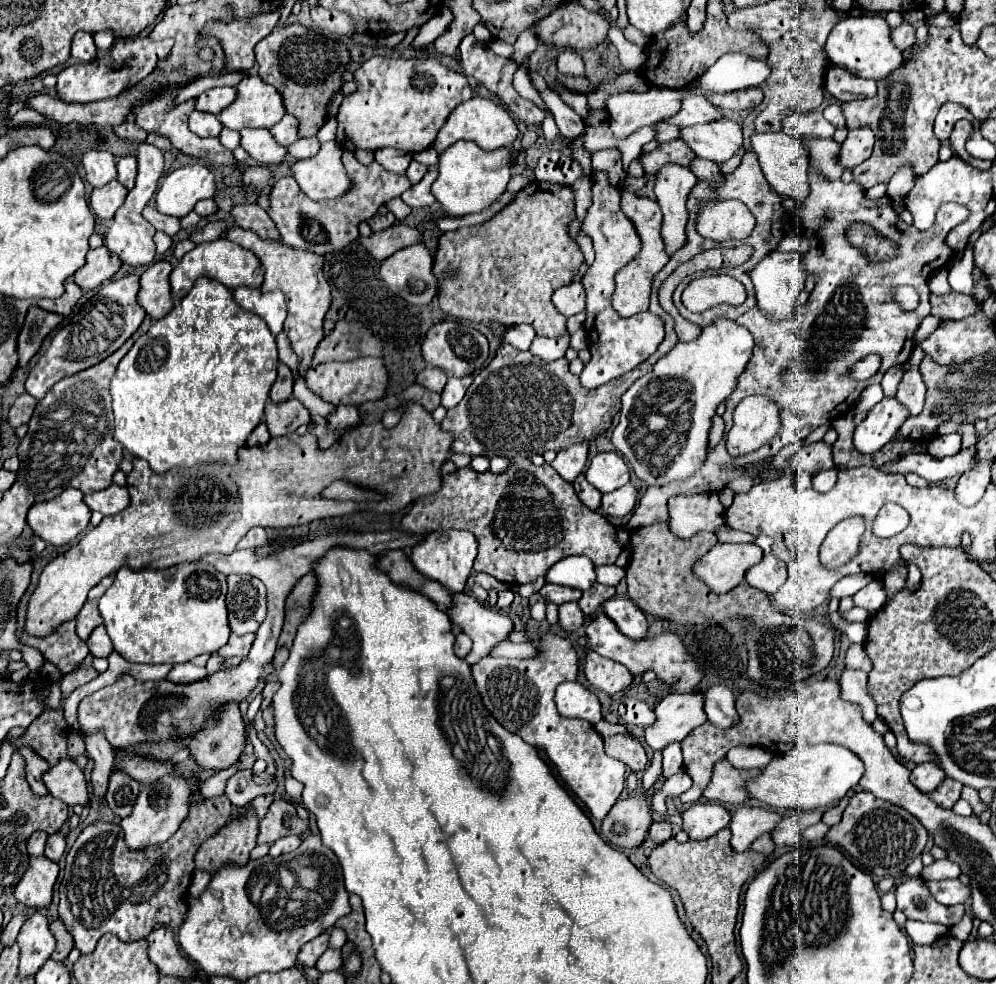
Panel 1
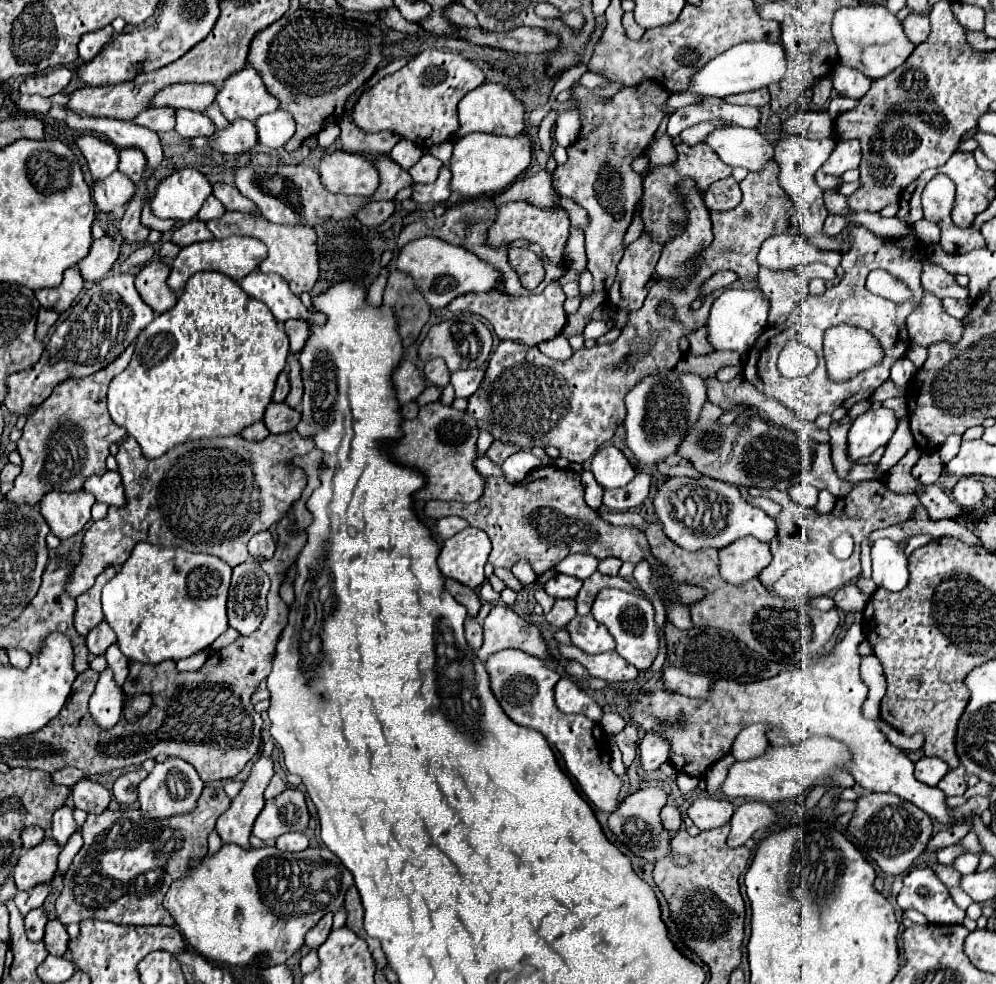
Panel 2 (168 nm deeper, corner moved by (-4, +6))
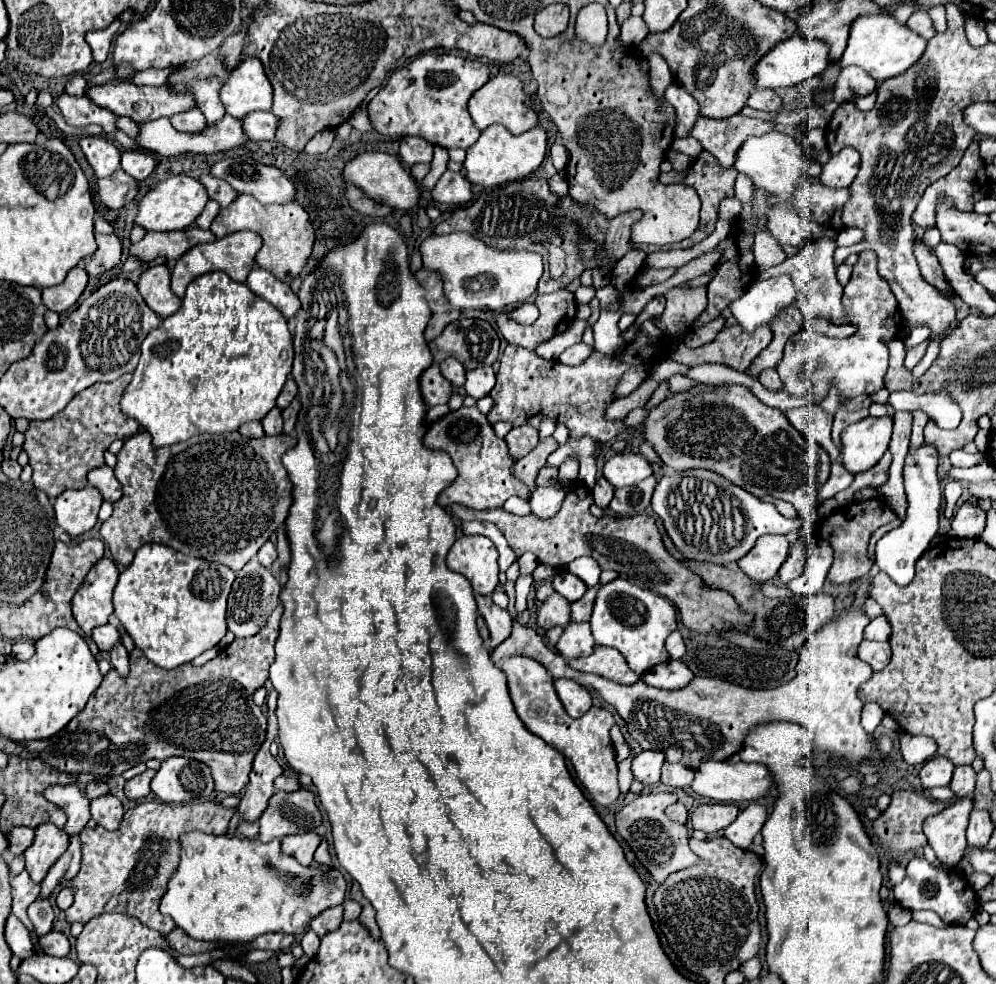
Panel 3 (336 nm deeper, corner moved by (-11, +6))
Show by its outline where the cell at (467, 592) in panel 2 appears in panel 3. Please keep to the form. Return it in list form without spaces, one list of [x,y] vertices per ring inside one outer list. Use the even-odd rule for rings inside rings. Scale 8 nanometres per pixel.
[[[477,594],[477,606],[479,606],[479,614],[485,618],[487,628],[491,632],[491,648],[495,648],[497,644],[503,642],[503,638],[511,634],[511,616],[507,610],[499,608],[491,600],[491,596]]]

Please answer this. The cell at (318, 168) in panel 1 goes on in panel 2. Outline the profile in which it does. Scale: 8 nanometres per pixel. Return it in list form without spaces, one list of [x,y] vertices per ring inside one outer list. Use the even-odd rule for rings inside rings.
[[[334,150],[322,158],[320,178],[330,192],[348,196],[372,196],[380,186],[376,166],[362,154],[344,150]]]

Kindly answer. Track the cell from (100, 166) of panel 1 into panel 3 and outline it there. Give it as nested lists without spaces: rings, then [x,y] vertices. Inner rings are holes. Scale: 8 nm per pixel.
[[[103,136],[81,138],[81,148],[97,178],[107,178],[121,168],[121,150]]]

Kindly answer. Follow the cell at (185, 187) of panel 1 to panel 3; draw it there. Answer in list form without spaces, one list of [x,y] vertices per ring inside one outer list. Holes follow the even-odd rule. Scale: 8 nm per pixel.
[[[177,174],[149,190],[149,194],[139,202],[139,214],[135,218],[135,224],[143,226],[145,230],[183,230],[195,222],[199,212],[203,212],[207,200],[207,188],[201,186],[199,180],[185,174]]]

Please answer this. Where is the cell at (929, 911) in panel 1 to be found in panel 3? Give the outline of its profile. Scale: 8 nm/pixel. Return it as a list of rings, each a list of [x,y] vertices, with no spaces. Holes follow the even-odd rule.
[[[913,858],[907,864],[907,876],[901,884],[893,888],[893,892],[901,906],[909,910],[933,910],[941,916],[945,924],[967,924],[967,920],[973,918],[977,908],[975,892],[963,876],[959,876],[955,870],[945,872],[933,868],[925,858]]]

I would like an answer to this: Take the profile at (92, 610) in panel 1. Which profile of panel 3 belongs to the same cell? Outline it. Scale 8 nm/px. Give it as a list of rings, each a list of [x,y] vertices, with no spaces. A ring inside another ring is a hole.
[[[101,558],[87,574],[81,588],[77,590],[71,602],[73,616],[87,636],[91,634],[93,628],[107,624],[113,612],[111,596],[117,580],[119,580],[119,570],[115,562],[109,558]]]

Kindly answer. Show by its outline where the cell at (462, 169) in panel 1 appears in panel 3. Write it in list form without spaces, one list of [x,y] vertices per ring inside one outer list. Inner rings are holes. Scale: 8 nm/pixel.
[[[493,124],[489,128],[485,128],[479,136],[479,140],[467,150],[467,158],[463,162],[465,168],[465,176],[473,186],[483,186],[483,188],[493,188],[505,182],[515,182],[515,180],[523,180],[525,176],[529,176],[531,172],[535,172],[543,158],[545,158],[545,150],[547,150],[547,134],[543,128],[535,126],[519,136],[511,134],[505,126],[501,124]]]

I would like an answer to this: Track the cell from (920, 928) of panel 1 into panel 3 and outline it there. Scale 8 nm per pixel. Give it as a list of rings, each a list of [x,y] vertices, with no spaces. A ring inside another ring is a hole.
[[[893,904],[889,908],[889,922],[893,926],[905,926],[907,922],[911,922],[911,912],[899,904]]]

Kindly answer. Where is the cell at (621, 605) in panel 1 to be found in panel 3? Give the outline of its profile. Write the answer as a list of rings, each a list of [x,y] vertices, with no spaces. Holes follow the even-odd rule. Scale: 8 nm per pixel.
[[[617,578],[601,586],[589,624],[599,646],[617,648],[627,658],[631,670],[643,676],[659,662],[669,660],[669,654],[665,650],[665,638],[677,628],[677,612],[667,598],[647,588],[639,588],[629,580]]]

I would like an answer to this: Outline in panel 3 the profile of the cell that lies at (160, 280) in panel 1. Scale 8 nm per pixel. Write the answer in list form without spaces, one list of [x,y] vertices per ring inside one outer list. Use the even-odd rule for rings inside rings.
[[[153,266],[145,270],[137,282],[143,300],[161,318],[171,316],[181,308],[181,298],[171,292],[169,282],[171,282],[171,272],[167,266]]]

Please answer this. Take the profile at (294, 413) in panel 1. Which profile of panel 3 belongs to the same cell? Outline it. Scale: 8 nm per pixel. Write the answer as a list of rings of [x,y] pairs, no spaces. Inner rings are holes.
[[[273,408],[273,410],[261,420],[261,424],[263,424],[265,434],[269,434],[269,436],[281,434],[281,432],[283,432],[283,416],[281,416],[281,410],[279,410],[279,408]]]

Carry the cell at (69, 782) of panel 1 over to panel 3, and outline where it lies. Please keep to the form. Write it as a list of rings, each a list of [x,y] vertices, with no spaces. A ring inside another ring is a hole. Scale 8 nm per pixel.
[[[105,794],[103,798],[91,800],[91,816],[99,826],[107,830],[115,830],[119,828],[119,822],[123,818],[123,806],[117,796]]]

